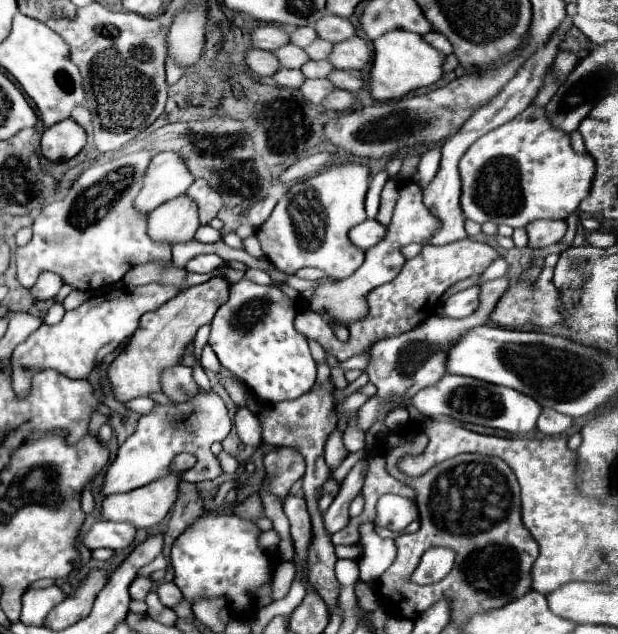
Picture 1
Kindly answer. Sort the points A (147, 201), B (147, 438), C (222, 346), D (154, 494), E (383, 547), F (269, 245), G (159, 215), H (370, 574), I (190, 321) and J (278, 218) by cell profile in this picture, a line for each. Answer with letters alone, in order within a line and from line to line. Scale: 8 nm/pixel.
A
B
C
D
E H
F J
G
I

